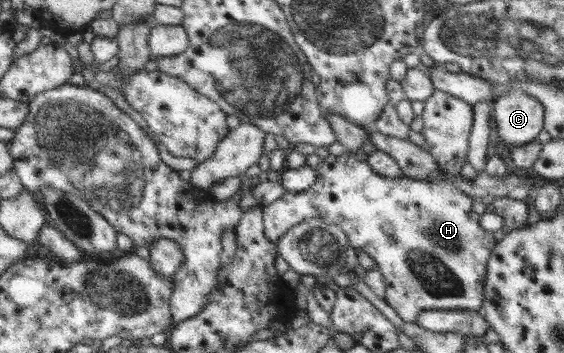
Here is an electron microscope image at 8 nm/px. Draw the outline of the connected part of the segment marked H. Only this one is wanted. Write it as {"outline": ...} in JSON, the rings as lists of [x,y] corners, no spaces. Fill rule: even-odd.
{"outline":[[[328,155],[325,157],[318,168],[319,179],[313,188],[305,192],[288,192],[279,199],[277,202],[263,207],[264,218],[266,223],[266,229],[268,237],[271,237],[277,245],[280,244],[281,239],[285,233],[289,233],[296,225],[313,219],[314,217],[324,217],[335,225],[340,225],[341,229],[345,232],[345,235],[349,238],[349,243],[356,251],[361,250],[368,253],[378,265],[378,269],[383,274],[386,283],[386,292],[384,300],[399,314],[399,317],[403,321],[409,323],[416,323],[418,313],[425,311],[426,309],[443,309],[443,310],[469,310],[471,312],[481,313],[483,300],[484,300],[484,285],[485,276],[487,271],[487,262],[491,255],[492,249],[496,246],[495,236],[493,232],[484,230],[479,224],[480,215],[473,211],[473,203],[455,187],[453,182],[449,181],[417,181],[407,176],[402,178],[388,178],[384,174],[377,173],[376,170],[372,169],[372,166],[367,161],[359,161],[350,156],[335,156]]]}

